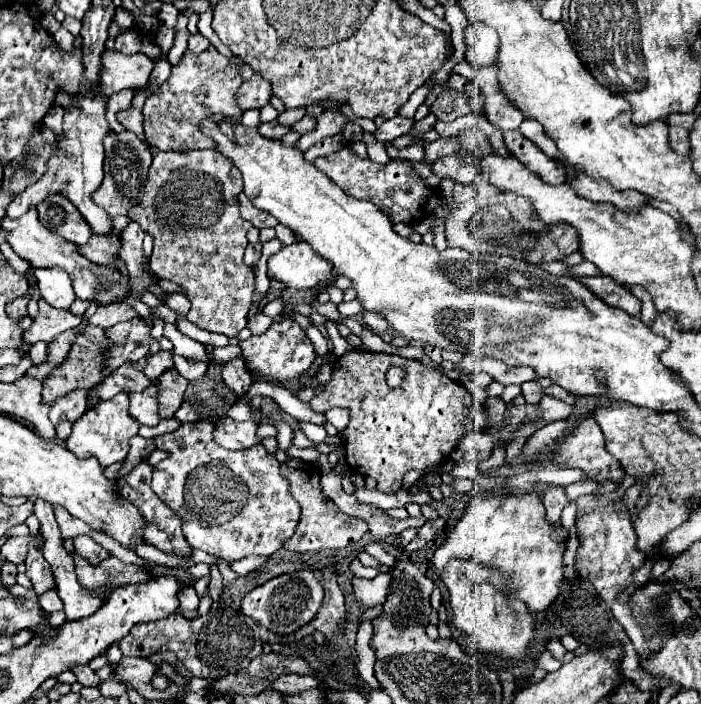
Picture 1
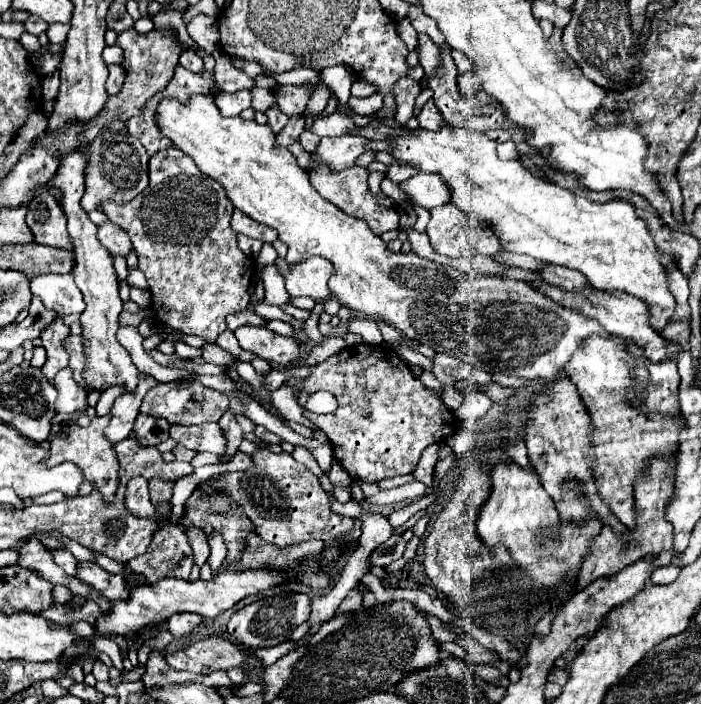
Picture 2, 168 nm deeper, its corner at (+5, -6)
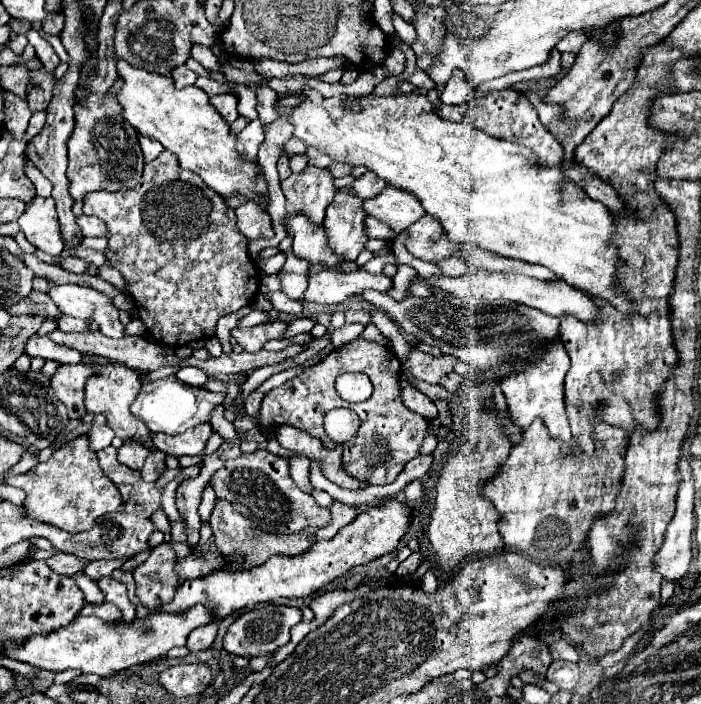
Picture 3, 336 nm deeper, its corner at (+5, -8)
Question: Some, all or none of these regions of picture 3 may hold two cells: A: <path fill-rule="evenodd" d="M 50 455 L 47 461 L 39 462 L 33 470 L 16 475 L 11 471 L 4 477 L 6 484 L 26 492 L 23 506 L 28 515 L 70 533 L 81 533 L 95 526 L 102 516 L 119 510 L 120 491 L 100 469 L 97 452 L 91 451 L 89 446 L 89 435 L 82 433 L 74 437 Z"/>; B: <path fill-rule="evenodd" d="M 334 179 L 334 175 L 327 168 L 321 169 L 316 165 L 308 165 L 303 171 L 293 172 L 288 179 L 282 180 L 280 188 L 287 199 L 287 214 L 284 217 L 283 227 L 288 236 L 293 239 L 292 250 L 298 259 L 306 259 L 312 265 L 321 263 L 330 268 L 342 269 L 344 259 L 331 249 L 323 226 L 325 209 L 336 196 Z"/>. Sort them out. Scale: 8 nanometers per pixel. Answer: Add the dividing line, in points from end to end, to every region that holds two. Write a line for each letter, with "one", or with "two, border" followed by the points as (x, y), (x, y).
A: one
B: two, border (287, 212), (303, 211), (313, 221), (322, 224)

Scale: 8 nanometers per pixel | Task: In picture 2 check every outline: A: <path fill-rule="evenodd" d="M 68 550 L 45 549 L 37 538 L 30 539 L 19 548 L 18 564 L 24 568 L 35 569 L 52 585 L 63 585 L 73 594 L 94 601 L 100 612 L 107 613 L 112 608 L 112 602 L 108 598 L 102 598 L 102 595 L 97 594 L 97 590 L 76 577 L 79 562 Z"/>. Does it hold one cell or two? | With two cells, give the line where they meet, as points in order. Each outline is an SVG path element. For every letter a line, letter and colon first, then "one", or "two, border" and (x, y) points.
A: two, border (53, 550), (52, 556), (54, 561), (66, 573), (75, 576)

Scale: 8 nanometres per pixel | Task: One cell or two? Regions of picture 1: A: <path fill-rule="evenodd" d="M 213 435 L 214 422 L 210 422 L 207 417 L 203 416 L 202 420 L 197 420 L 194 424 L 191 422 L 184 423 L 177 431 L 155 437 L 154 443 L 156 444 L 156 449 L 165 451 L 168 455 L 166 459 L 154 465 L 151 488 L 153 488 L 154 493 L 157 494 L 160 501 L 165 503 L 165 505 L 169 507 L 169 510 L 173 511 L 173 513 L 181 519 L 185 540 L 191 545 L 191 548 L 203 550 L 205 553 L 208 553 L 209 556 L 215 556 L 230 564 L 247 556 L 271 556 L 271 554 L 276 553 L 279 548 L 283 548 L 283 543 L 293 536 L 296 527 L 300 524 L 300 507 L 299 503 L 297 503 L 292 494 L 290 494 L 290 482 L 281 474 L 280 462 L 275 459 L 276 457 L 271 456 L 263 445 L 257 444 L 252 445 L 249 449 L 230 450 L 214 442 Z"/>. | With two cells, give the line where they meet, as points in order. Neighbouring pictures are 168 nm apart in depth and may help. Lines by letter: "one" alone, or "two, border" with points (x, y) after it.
A: one

